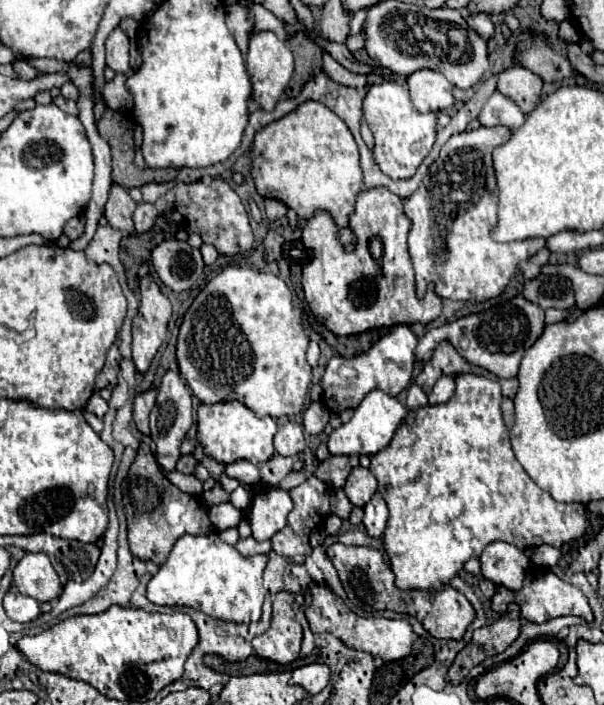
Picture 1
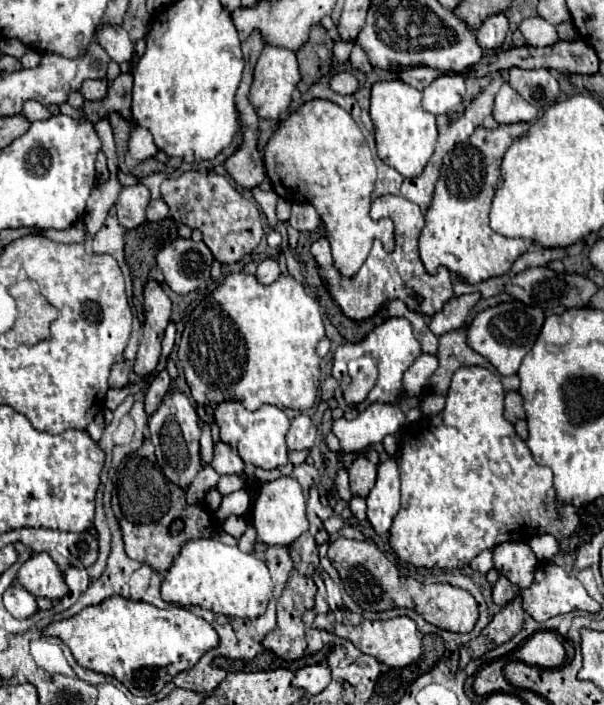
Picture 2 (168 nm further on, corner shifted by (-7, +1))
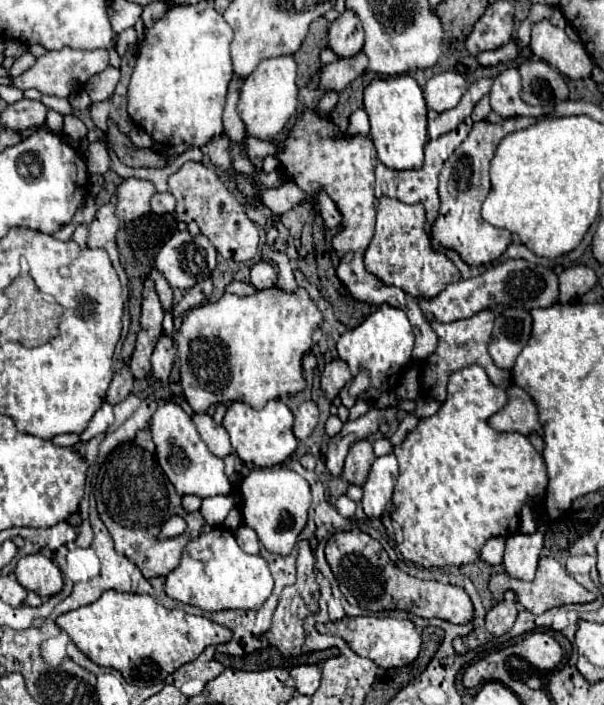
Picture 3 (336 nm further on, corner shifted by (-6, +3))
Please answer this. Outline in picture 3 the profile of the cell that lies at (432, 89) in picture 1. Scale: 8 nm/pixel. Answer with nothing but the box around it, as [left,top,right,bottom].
[423,72,467,114]

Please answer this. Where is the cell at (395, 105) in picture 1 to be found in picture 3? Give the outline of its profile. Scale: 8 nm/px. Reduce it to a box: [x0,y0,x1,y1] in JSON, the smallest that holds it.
[365,76,427,170]

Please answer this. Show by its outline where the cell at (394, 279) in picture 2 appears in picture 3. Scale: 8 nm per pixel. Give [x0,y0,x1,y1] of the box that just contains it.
[365,196,461,298]

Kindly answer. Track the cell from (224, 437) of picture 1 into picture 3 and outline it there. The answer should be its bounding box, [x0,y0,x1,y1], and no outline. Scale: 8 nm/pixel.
[223,400,297,468]

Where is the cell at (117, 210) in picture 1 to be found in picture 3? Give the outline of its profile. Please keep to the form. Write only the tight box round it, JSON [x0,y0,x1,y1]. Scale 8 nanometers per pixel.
[117,178,155,222]

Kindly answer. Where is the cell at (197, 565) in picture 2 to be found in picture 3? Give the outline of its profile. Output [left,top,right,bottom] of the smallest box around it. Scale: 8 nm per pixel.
[165,526,273,610]

